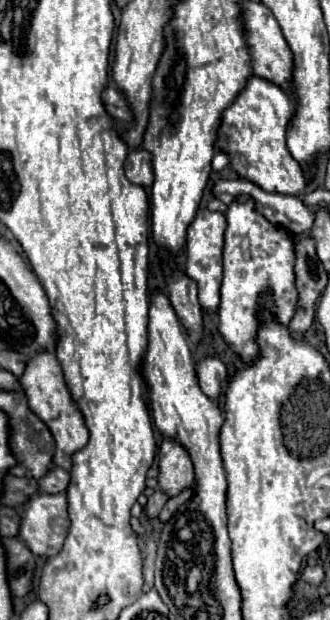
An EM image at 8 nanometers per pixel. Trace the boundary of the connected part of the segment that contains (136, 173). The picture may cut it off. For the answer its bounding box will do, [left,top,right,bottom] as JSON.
[124,148,154,188]

